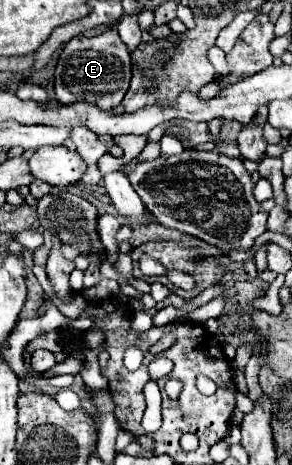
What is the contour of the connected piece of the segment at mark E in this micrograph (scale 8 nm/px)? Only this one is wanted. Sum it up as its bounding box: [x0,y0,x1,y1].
[55,26,131,110]

